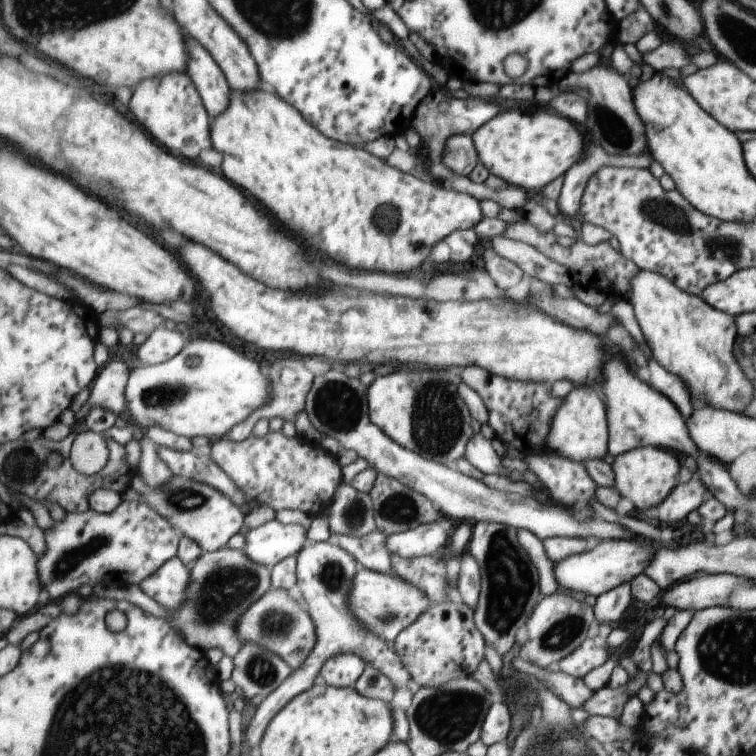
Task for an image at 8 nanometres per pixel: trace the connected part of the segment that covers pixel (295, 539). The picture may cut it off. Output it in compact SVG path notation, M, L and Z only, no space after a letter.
M273 519L267 521L257 528L248 529L244 533L245 542L244 553L252 562L267 566L270 569L280 561L288 557L296 557L301 552L304 542L306 542L306 527L301 524L282 524Z

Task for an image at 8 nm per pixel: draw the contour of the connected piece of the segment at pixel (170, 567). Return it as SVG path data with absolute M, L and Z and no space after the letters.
M171 558L160 569L145 580L141 587L166 610L178 610L186 600L186 590L190 584L190 567L180 558Z

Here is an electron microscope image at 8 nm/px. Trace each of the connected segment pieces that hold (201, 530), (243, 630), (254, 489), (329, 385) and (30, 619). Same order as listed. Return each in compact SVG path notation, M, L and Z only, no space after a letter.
M137 474L133 481L133 489L141 493L144 501L158 514L174 523L174 526L178 526L183 536L188 536L199 544L204 553L214 552L220 546L224 547L234 534L240 532L244 522L244 514L240 512L240 507L228 495L218 491L216 487L184 476L172 475L172 480L168 480L168 484L152 488L142 475Z
M275 588L264 594L258 602L254 602L254 605L238 618L236 634L243 645L250 642L250 644L269 646L272 652L279 653L280 658L293 671L302 667L317 644L317 630L314 630L313 619L306 610L306 602L304 600L297 602L289 597L286 589L282 588Z
M269 432L263 438L256 438L254 434L245 438L242 442L234 442L227 435L220 440L211 443L209 457L221 468L230 480L239 486L244 494L252 502L258 505L267 504L275 512L278 510L298 509L312 517L321 517L330 502L333 501L340 482L342 482L342 470L334 456L330 456L322 446L306 444L298 437L288 438L282 432Z
M338 365L326 372L316 375L310 392L306 394L305 411L309 422L325 437L336 439L341 447L354 450L358 458L367 460L371 469L382 472L390 478L402 478L402 482L410 482L415 491L426 495L430 502L438 504L442 514L456 520L476 520L476 522L497 522L517 529L526 529L546 540L550 537L586 538L588 540L630 540L637 537L624 526L606 522L600 518L590 518L578 522L574 514L558 506L552 501L546 504L538 502L536 496L521 496L518 493L499 491L488 488L483 481L473 479L457 471L453 465L443 464L435 460L426 460L420 454L398 446L380 430L369 417L367 386L347 375L346 366Z
M53 601L45 607L38 608L34 614L21 618L17 625L5 637L8 643L20 646L32 632L43 631L63 613L60 602Z

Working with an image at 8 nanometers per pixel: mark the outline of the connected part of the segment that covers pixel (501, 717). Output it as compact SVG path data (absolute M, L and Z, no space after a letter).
M495 700L481 728L480 740L487 747L506 741L510 734L510 710L503 700Z

